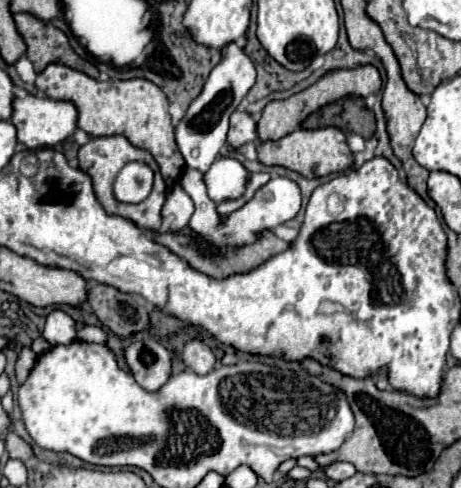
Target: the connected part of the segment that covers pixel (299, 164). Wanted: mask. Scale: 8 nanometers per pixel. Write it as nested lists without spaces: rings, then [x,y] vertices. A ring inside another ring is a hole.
[[[321,127],[315,131],[299,129],[299,131],[285,135],[279,141],[259,143],[257,151],[259,151],[259,161],[263,165],[281,165],[281,167],[301,173],[307,179],[327,177],[331,173],[341,173],[353,165],[353,151],[349,149],[347,135],[337,127]]]

